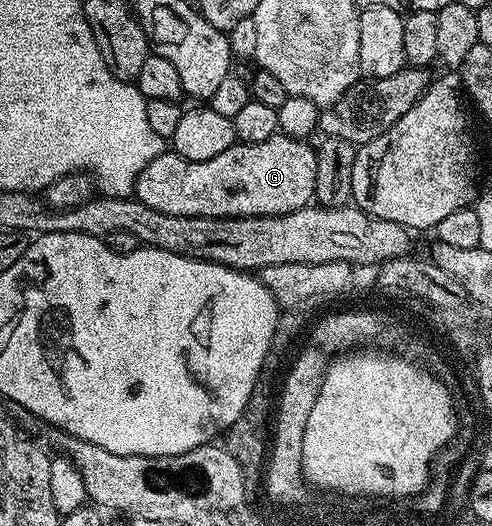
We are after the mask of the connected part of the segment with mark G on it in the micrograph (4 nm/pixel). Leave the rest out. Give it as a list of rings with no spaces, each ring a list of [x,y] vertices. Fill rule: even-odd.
[[[274,133],[261,143],[230,145],[213,159],[190,161],[180,153],[165,151],[141,171],[135,180],[135,200],[161,211],[165,215],[189,215],[190,217],[276,217],[292,213],[312,204],[317,183],[317,152],[307,146],[306,140],[288,137],[286,133]]]

